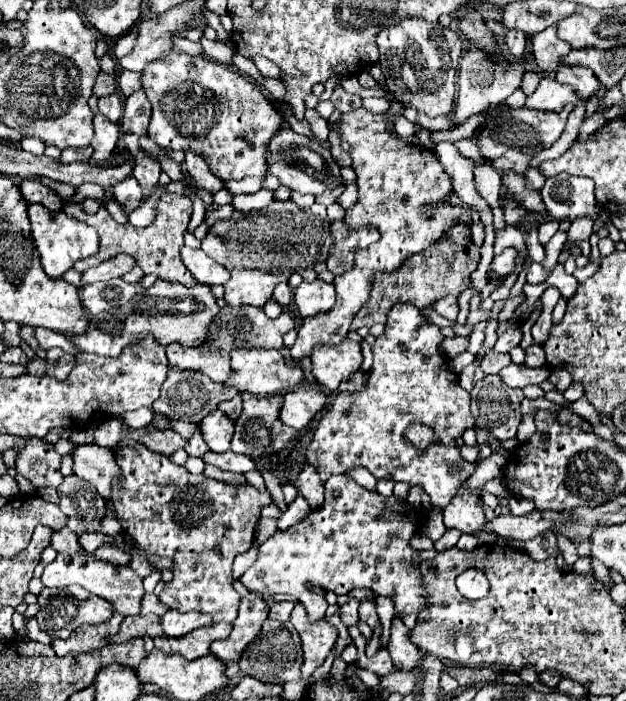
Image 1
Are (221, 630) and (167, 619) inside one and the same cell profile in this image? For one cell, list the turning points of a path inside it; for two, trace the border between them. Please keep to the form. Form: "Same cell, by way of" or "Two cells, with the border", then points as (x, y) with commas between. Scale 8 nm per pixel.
Two cells, with the border (163, 634), (167, 637), (183, 637), (183, 635), (187, 635), (187, 633), (199, 627), (213, 623)

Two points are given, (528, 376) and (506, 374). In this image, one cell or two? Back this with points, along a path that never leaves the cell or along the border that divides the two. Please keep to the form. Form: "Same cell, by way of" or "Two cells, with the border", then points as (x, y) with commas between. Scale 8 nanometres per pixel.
Same cell, by way of (517, 376)

